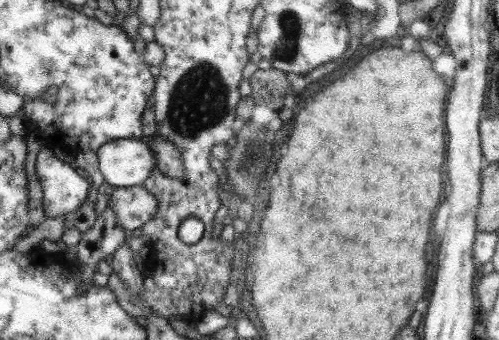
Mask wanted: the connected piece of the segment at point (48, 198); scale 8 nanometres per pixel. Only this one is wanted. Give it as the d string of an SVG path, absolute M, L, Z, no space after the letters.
M42 147L36 155L35 175L42 193L45 217L72 214L85 200L92 186L68 164L68 159Z

